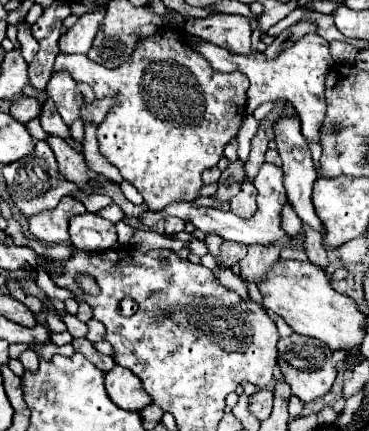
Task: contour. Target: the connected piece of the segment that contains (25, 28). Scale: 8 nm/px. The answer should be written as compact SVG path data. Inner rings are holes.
M20 20L16 24L16 28L18 28L18 42L20 42L22 56L24 56L26 62L32 62L36 52L38 52L38 48L40 48L38 40L32 36L32 26L26 20Z

